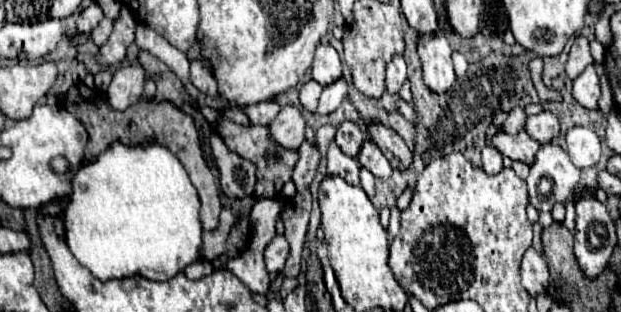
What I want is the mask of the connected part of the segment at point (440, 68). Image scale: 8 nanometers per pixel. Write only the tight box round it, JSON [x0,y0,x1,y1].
[417,34,457,94]

